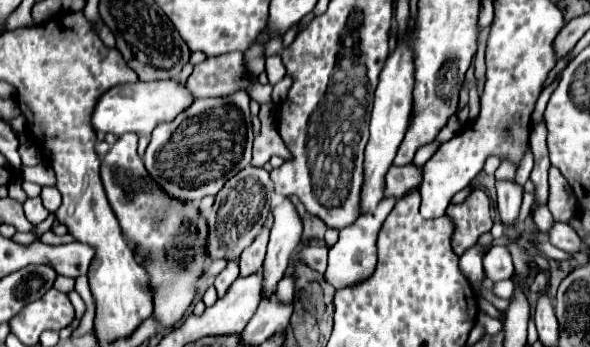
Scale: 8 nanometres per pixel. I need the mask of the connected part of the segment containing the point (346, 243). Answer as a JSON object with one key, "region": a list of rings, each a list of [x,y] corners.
{"region":[[[386,197],[380,203],[380,207],[376,207],[376,211],[372,211],[372,215],[362,215],[356,219],[356,223],[352,223],[350,227],[344,227],[340,231],[338,243],[328,253],[328,267],[324,273],[324,279],[334,289],[354,287],[372,275],[372,271],[376,267],[376,237],[378,237],[378,231],[380,231],[384,219],[388,217],[392,207],[396,205],[396,201],[398,201],[396,197]]]}

